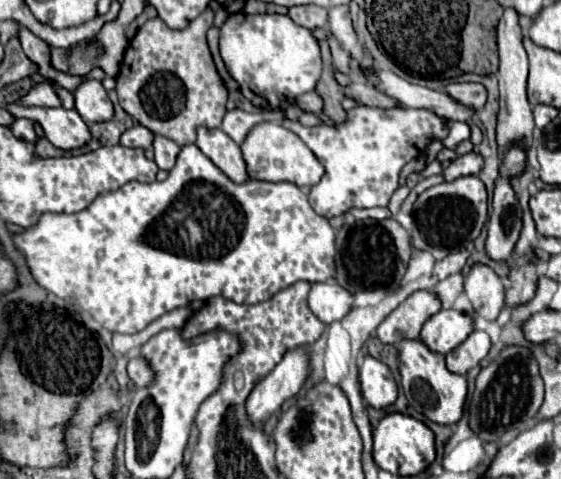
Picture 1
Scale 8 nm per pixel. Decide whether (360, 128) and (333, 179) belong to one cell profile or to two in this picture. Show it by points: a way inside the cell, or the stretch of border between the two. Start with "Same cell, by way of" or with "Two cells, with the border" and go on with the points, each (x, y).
Same cell, by way of (350, 155)

